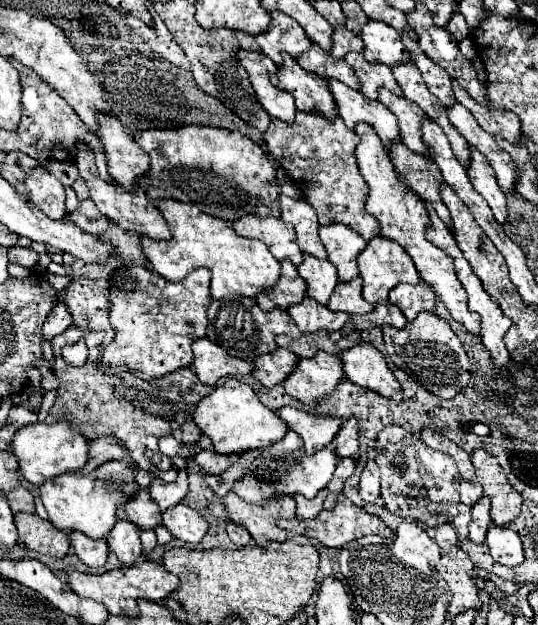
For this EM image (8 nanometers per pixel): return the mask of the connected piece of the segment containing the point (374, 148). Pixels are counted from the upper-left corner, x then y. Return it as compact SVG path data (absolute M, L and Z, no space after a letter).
M362 122L356 124L354 130L360 136L360 144L356 148L360 174L364 176L366 184L368 184L366 210L380 222L380 234L384 238L398 242L410 254L410 258L416 264L416 270L420 272L420 278L424 282L428 282L430 286L434 286L436 294L442 298L442 302L450 310L452 318L462 322L468 332L480 334L480 316L472 314L466 306L464 286L456 278L452 258L448 258L448 254L444 254L444 250L440 250L438 246L428 242L424 236L424 230L430 222L424 204L416 198L416 194L412 194L412 190L408 190L406 182L400 180L400 174L396 174L396 168L392 166L388 150L384 150L384 142L380 142L380 138L376 138L376 130L372 130L372 126L362 124Z

